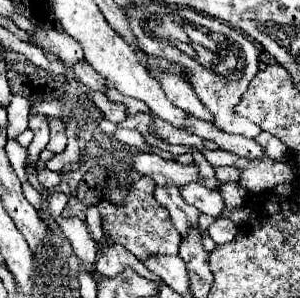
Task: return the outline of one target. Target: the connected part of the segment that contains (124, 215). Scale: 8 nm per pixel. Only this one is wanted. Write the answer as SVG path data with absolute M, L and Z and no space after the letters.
M141 177L139 181L131 183L131 189L127 191L123 203L111 203L109 199L101 199L97 203L97 209L101 213L101 227L109 239L129 249L137 259L147 259L157 253L177 255L181 243L181 237L169 219L169 211L165 211L165 207L153 199L153 187L153 179Z

